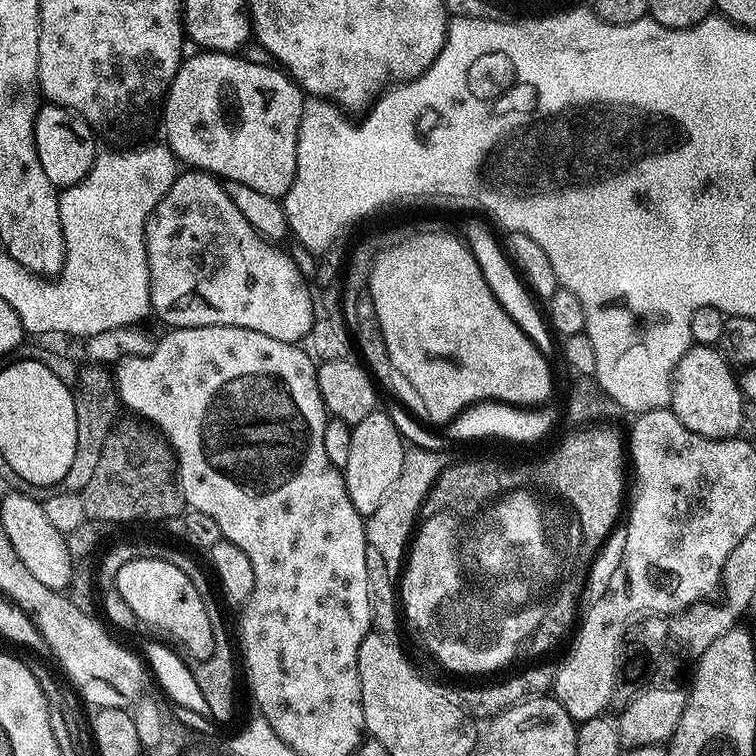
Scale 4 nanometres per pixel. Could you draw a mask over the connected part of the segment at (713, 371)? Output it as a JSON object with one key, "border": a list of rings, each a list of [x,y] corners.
{"border":[[[693,346],[682,354],[672,371],[672,412],[694,434],[726,440],[737,435],[744,424],[746,401],[733,365],[724,359],[723,351],[712,346]]]}

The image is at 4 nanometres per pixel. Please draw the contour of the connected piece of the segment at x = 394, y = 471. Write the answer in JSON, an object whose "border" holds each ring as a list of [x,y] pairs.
{"border":[[[383,410],[366,414],[362,422],[352,425],[350,434],[350,455],[346,457],[346,466],[342,469],[344,485],[350,494],[350,502],[354,502],[354,510],[367,518],[378,510],[382,498],[386,498],[386,490],[394,486],[398,474],[402,474],[402,458],[406,451],[406,443],[400,437],[400,428]]]}

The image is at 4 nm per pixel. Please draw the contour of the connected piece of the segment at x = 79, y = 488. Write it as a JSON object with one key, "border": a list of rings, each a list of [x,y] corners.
{"border":[[[96,362],[87,363],[86,367],[82,366],[77,371],[73,396],[75,398],[75,422],[78,425],[78,442],[75,444],[71,468],[67,471],[66,478],[60,483],[61,487],[70,494],[82,492],[88,487],[98,464],[98,458],[101,456],[100,447],[104,442],[104,433],[111,429],[112,416],[119,405],[113,373],[105,365]]]}

